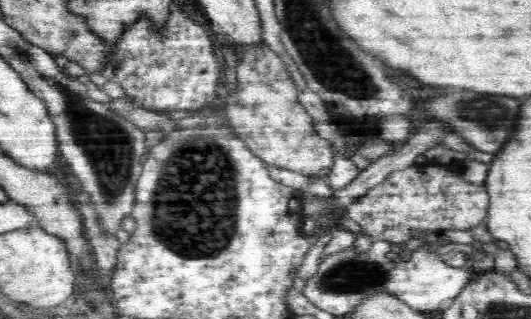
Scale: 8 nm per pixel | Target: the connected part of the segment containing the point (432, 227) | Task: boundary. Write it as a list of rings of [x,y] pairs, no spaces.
[[[432,162],[425,166],[413,164],[396,168],[382,183],[351,203],[343,216],[358,223],[361,231],[373,241],[388,241],[400,248],[414,239],[414,233],[438,236],[442,231],[469,232],[472,227],[482,225],[489,207],[485,185],[474,185],[460,179],[456,168]]]

